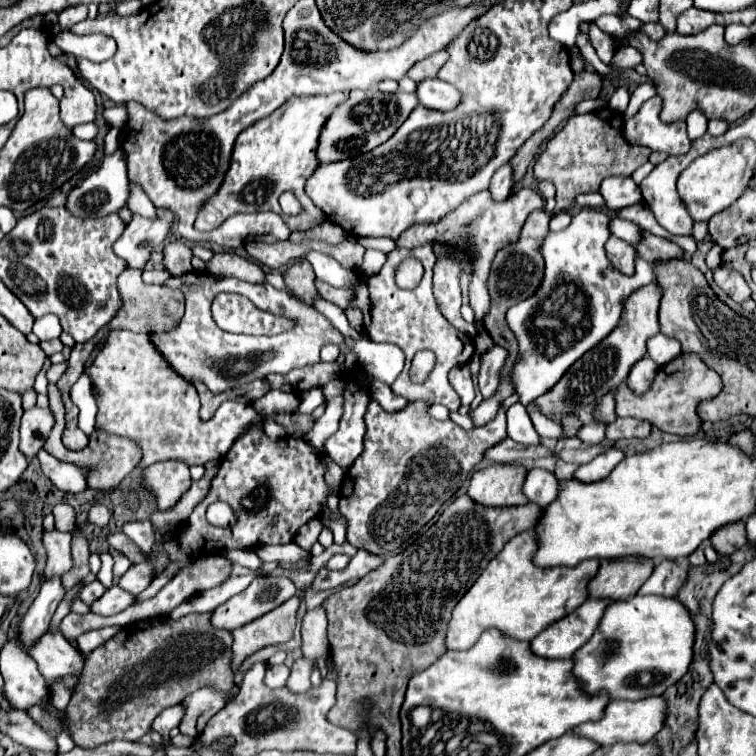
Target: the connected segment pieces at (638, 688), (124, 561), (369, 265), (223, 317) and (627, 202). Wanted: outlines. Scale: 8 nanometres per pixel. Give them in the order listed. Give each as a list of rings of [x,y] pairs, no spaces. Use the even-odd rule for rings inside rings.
[[[633,596],[623,602],[611,602],[605,608],[605,614],[595,630],[595,636],[583,644],[573,654],[573,668],[571,676],[589,692],[605,692],[611,700],[623,698],[623,700],[641,700],[649,696],[661,696],[671,684],[675,684],[691,664],[691,648],[693,648],[693,636],[695,626],[691,620],[691,614],[681,606],[675,598],[663,598],[663,596]],[[649,672],[653,676],[651,686],[639,684],[639,674]]]
[[[109,548],[109,552],[111,552],[111,556],[113,556],[113,560],[115,560],[115,568],[113,568],[113,572],[115,572],[115,578],[119,578],[123,572],[127,572],[129,570],[129,566],[131,566],[131,562],[129,562],[129,558],[123,554],[123,552],[119,552],[117,548]]]
[[[367,248],[365,250],[365,256],[363,256],[363,264],[361,264],[361,272],[363,274],[375,274],[381,270],[381,266],[385,264],[385,254],[381,250],[373,250],[373,248]]]
[[[219,294],[213,300],[213,320],[219,328],[233,334],[255,334],[255,336],[271,336],[291,330],[297,322],[293,318],[283,318],[269,314],[265,310],[257,310],[241,294]]]
[[[611,176],[605,178],[601,182],[601,190],[599,190],[607,202],[607,208],[615,210],[615,208],[623,208],[623,206],[631,206],[641,202],[641,190],[639,186],[633,182],[631,176]]]

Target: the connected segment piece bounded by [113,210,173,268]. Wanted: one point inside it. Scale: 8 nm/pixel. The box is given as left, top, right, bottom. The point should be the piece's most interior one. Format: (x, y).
(141, 234)

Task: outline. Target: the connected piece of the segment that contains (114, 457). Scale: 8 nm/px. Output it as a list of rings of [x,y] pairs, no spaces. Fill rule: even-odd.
[[[49,386],[49,406],[55,414],[55,420],[57,424],[53,426],[53,432],[49,434],[47,442],[45,442],[45,450],[49,450],[53,456],[57,456],[59,460],[67,460],[71,464],[77,464],[79,468],[87,468],[89,472],[89,480],[87,480],[87,486],[91,490],[97,490],[97,492],[109,492],[109,490],[115,490],[121,480],[135,468],[135,464],[139,462],[141,454],[137,450],[137,444],[127,440],[127,438],[121,438],[121,436],[109,436],[101,430],[95,430],[91,434],[91,440],[87,444],[87,448],[83,450],[67,450],[63,446],[62,435],[63,435],[63,424],[65,424],[65,408],[63,408],[63,402],[61,402],[61,394],[57,390],[57,386]]]

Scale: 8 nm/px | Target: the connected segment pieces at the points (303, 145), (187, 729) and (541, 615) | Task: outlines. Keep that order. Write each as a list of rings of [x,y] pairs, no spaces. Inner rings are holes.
[[[337,92],[337,94],[329,94],[329,96],[291,98],[289,102],[285,102],[285,106],[277,108],[277,112],[273,112],[271,116],[245,128],[235,140],[231,166],[225,174],[225,180],[221,182],[221,190],[217,190],[209,200],[205,200],[205,204],[201,206],[201,212],[197,214],[195,228],[197,230],[213,230],[227,216],[237,214],[237,212],[273,210],[277,214],[283,214],[277,198],[285,190],[295,192],[295,196],[299,198],[299,202],[305,210],[299,214],[301,220],[297,216],[285,214],[285,222],[289,224],[289,228],[293,230],[293,228],[303,228],[303,224],[313,224],[311,222],[313,216],[309,214],[309,210],[315,206],[309,206],[311,200],[303,192],[303,186],[305,186],[305,180],[313,174],[313,170],[319,164],[317,156],[315,156],[319,130],[325,124],[327,116],[333,112],[333,108],[339,102],[343,102],[345,98],[347,98],[345,92]]]
[[[235,686],[231,692],[217,692],[213,688],[201,688],[199,692],[189,694],[181,702],[181,706],[185,708],[185,716],[183,716],[181,724],[179,724],[181,734],[197,738],[203,732],[209,718],[213,714],[217,714],[225,706],[227,698],[233,696],[237,690],[239,690],[239,686]]]
[[[533,530],[521,532],[489,562],[485,572],[453,608],[445,636],[447,650],[471,648],[489,628],[497,628],[507,638],[529,642],[549,624],[571,614],[587,600],[587,584],[599,568],[597,560],[585,560],[575,568],[539,568],[531,562],[535,550],[537,542]]]

